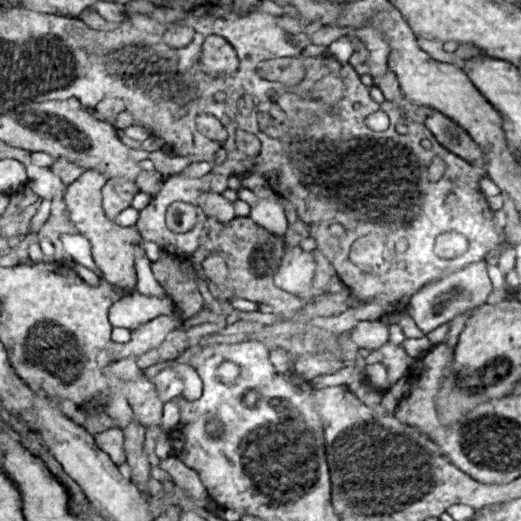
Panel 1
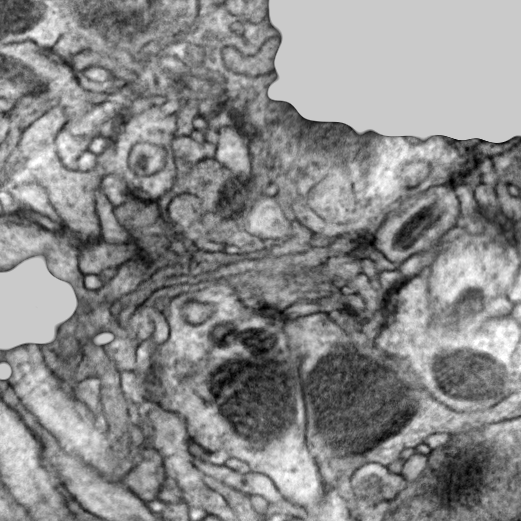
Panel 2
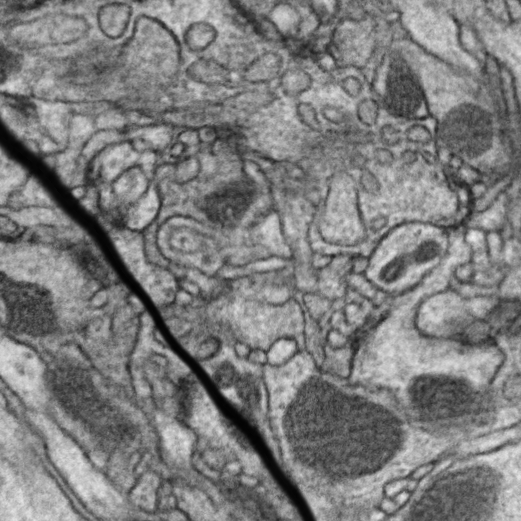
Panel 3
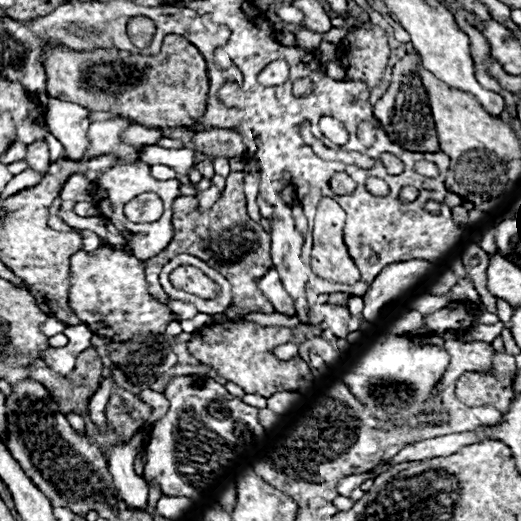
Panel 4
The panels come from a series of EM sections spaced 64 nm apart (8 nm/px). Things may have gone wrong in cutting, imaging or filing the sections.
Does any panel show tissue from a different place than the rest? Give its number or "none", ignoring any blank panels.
none

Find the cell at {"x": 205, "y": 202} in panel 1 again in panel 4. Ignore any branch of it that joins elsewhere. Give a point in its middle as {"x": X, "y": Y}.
{"x": 208, "y": 198}

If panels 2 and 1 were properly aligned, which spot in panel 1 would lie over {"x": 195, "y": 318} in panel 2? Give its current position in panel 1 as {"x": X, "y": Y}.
{"x": 230, "y": 379}

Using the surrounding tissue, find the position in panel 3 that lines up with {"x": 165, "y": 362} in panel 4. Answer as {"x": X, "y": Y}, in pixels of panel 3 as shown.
{"x": 179, "y": 332}

